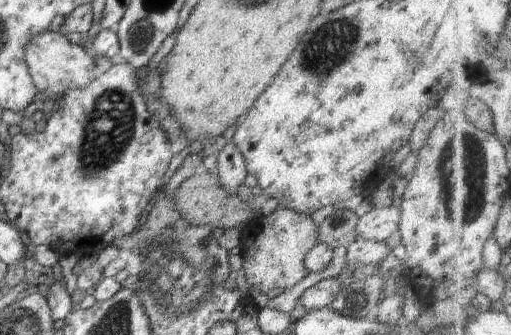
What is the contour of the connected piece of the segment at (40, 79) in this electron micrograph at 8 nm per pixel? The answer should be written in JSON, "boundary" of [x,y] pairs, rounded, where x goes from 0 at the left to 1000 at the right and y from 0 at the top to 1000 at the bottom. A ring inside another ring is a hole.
{"boundary":[[[88,96],[61,119],[47,152],[59,227],[76,275],[96,278],[162,266],[182,230],[188,197],[180,164],[157,131],[143,131],[115,96]]]}

